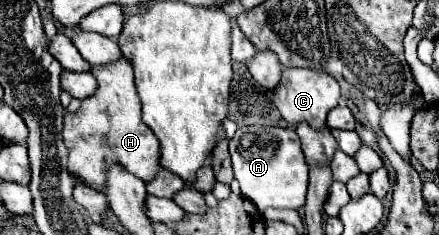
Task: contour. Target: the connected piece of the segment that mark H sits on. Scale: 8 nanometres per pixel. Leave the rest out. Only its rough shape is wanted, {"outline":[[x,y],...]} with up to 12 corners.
{"outline":[[127,58],[91,68],[97,94],[65,112],[73,176],[101,192],[113,164],[145,184],[159,140]]}

